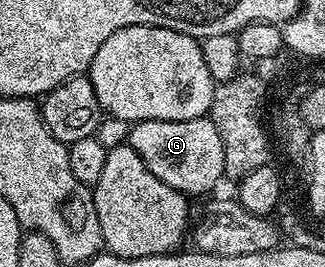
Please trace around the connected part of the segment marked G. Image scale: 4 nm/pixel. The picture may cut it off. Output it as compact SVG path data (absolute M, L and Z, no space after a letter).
M199 116L189 120L137 120L128 129L128 145L146 162L150 174L154 178L162 178L166 186L174 186L183 196L203 197L219 180L225 179L224 155L222 154L222 138L218 138L218 126L208 116Z

